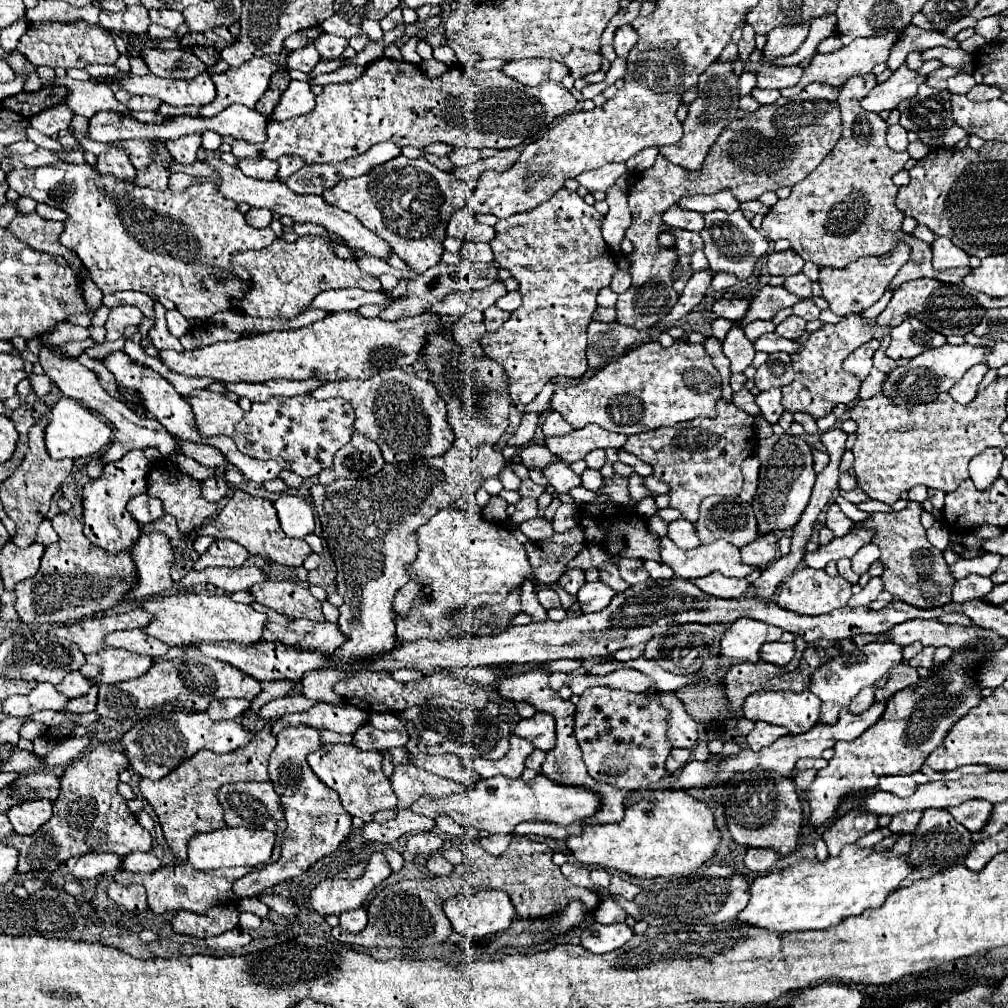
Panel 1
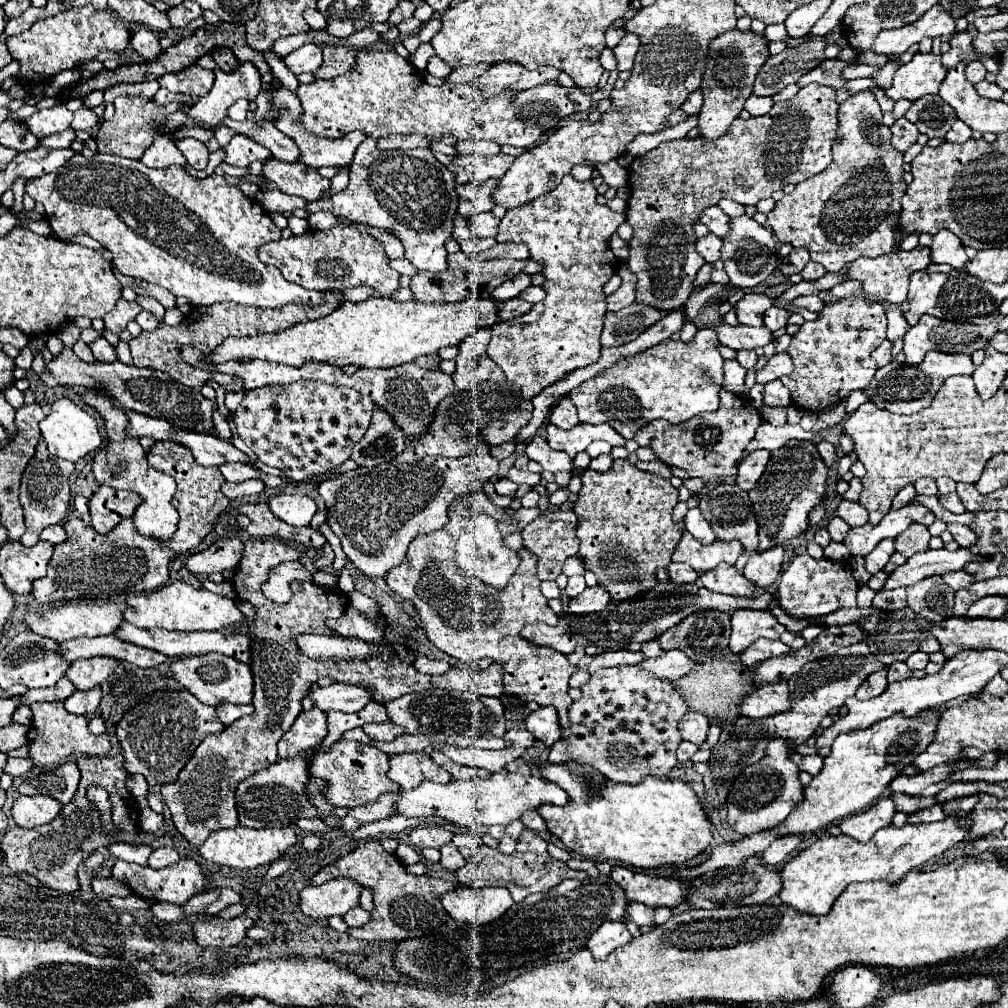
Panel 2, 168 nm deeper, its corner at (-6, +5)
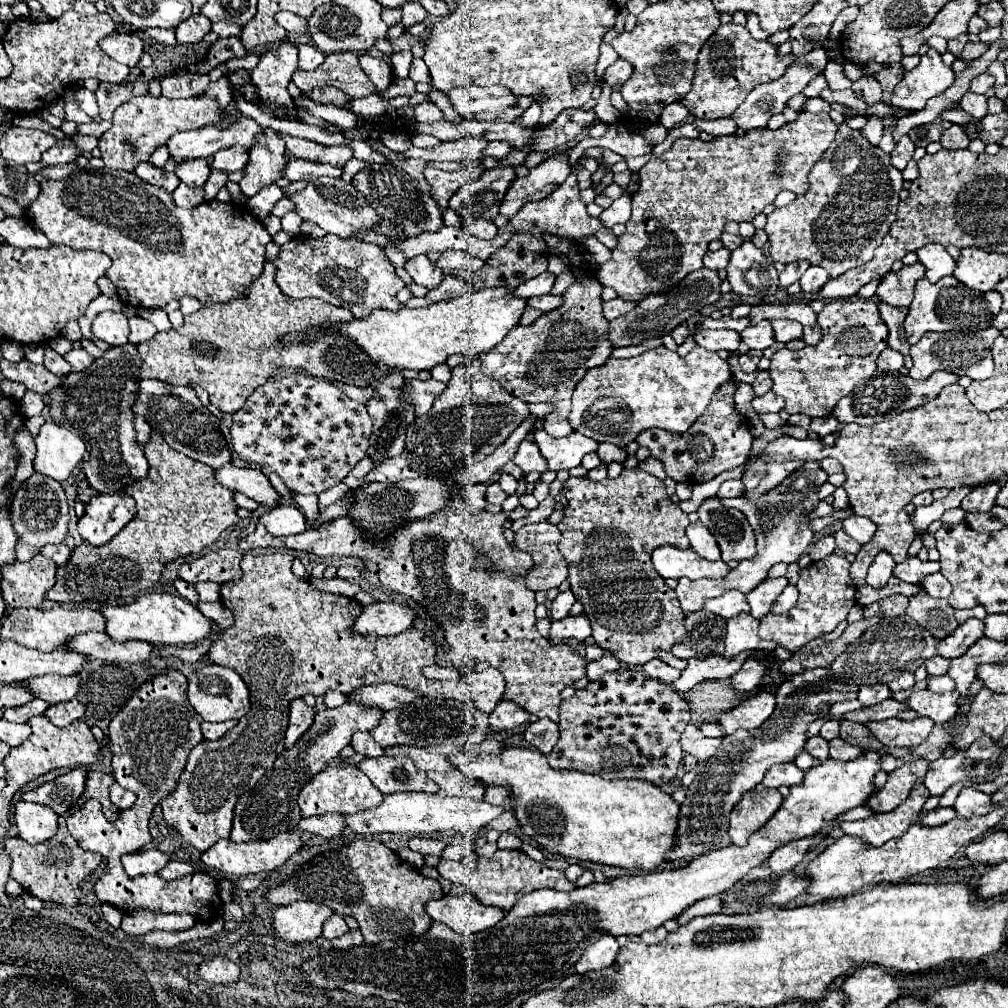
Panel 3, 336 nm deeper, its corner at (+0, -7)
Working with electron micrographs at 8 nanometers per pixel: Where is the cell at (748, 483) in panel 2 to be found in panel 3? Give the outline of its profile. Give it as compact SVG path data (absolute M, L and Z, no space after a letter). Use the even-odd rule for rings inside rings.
M726 480L726 482L722 482L722 486L718 490L718 496L720 498L738 498L744 492L746 490L744 490L744 482L742 480Z

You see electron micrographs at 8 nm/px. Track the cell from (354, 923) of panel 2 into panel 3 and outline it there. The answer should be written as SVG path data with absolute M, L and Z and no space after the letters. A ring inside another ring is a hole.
M332 914L332 918L328 918L328 922L324 924L324 932L322 936L328 940L334 940L338 936L344 936L346 932L350 932L348 924L344 922L344 918L340 914Z

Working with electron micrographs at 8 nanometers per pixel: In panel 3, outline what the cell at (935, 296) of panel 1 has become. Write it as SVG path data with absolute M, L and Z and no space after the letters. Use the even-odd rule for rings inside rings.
M944 276L936 284L922 278L920 282L916 282L914 300L908 306L908 316L904 320L906 338L910 344L916 344L924 332L984 330L990 326L992 318L1000 312L1000 308L1002 308L1002 296L996 294L996 290L992 292L972 290L962 282L958 282L954 276Z

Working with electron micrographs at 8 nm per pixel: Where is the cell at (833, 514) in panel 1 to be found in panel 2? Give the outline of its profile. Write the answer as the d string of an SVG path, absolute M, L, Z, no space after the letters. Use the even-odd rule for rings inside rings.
M842 500L840 506L838 506L838 516L840 516L842 520L846 520L846 524L850 524L852 528L856 528L856 526L864 526L864 524L868 522L866 508L860 506L858 502Z

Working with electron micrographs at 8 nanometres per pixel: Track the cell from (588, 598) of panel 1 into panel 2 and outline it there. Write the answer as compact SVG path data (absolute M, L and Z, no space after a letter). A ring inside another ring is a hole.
M602 586L586 588L582 594L578 594L568 602L568 614L578 614L578 616L594 614L598 610L604 610L608 602L610 602L610 596Z

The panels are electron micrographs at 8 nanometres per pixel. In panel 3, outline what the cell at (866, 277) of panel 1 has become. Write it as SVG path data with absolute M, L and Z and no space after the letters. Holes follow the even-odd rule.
M920 262L912 266L904 266L898 272L888 272L878 280L880 284L876 288L874 298L890 306L908 306L912 302L914 284L920 278L924 278L924 266Z

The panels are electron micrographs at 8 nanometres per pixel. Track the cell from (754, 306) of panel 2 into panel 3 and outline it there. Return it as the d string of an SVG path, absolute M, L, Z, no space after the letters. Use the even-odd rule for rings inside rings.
M762 320L754 326L748 326L744 332L740 332L740 336L742 336L744 344L748 344L748 348L754 348L754 350L764 350L774 344L772 326L768 320Z

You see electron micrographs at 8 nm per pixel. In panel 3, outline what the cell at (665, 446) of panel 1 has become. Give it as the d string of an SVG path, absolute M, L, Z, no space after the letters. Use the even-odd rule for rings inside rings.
M726 382L726 386L720 386L720 390L716 390L712 402L708 404L708 410L700 416L700 422L696 422L684 434L672 434L666 430L644 430L636 438L638 446L646 446L652 458L660 460L666 474L676 482L700 484L726 470L732 470L734 466L748 460L748 452L754 440L748 428L748 420L740 412L736 412L732 396L734 384Z

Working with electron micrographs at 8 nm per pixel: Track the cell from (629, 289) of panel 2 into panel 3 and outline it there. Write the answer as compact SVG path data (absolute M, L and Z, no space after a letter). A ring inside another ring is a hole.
M614 298L610 302L604 302L604 318L610 322L610 320L616 320L628 312L634 310L634 302L626 302L622 298Z

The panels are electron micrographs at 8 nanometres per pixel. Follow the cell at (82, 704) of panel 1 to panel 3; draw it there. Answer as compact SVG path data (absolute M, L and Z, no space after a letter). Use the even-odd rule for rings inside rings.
M72 698L70 702L64 704L54 704L46 710L46 716L52 720L52 724L56 726L68 726L74 720L80 720L84 716L84 706L82 702L78 702L76 698Z

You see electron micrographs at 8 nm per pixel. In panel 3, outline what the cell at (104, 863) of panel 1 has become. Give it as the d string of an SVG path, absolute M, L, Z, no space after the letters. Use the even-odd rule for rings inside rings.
M144 850L144 852L122 856L122 866L130 878L136 878L142 874L154 874L160 868L164 868L166 862L168 862L168 856L160 850Z

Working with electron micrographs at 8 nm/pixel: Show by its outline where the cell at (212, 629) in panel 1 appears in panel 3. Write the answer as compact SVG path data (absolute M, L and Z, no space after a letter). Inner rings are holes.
M150 592L140 596L136 602L128 606L116 608L102 608L100 610L106 618L106 632L112 640L126 642L126 640L146 640L152 644L198 644L212 634L214 622L206 618L198 606L190 604L188 600L168 594L168 592Z

